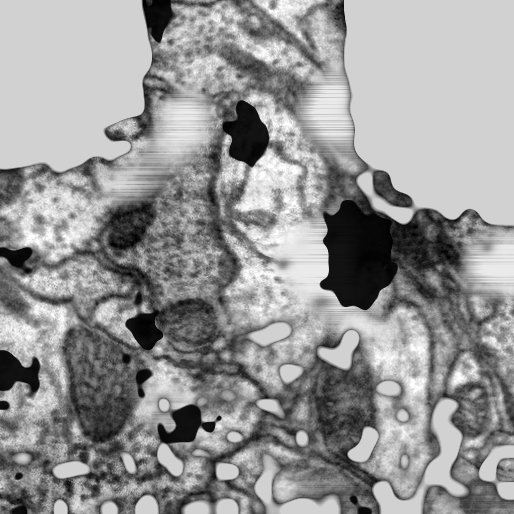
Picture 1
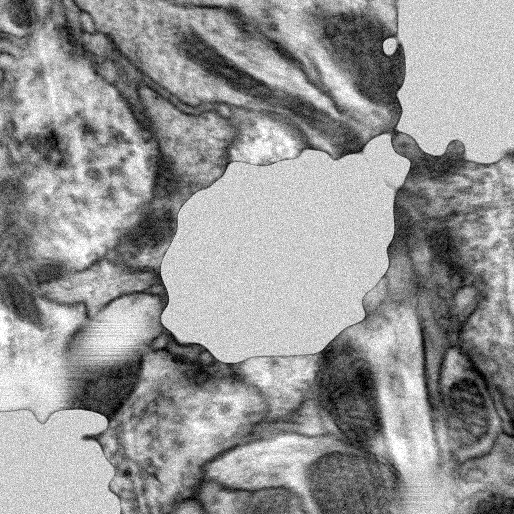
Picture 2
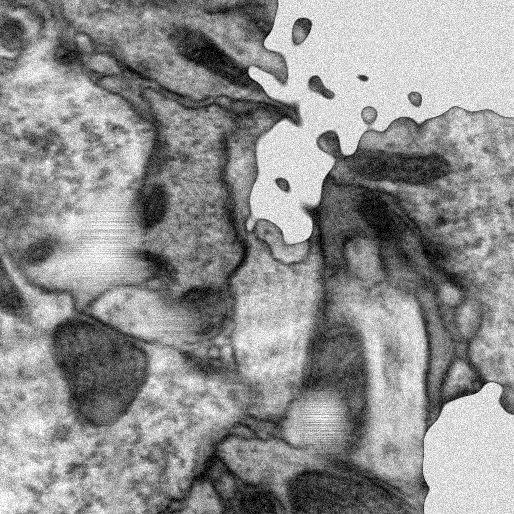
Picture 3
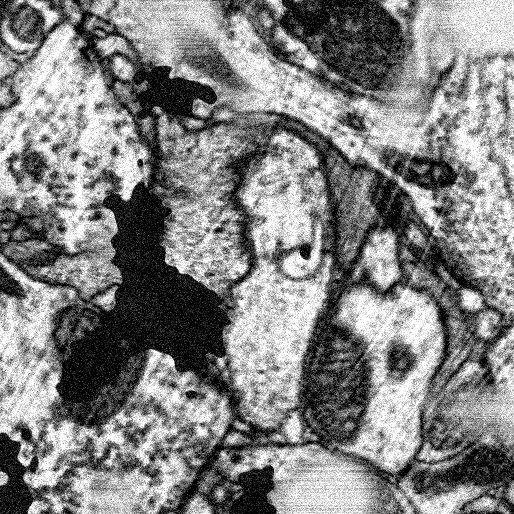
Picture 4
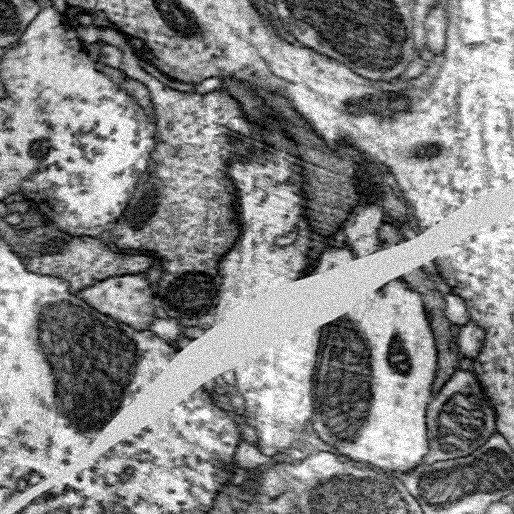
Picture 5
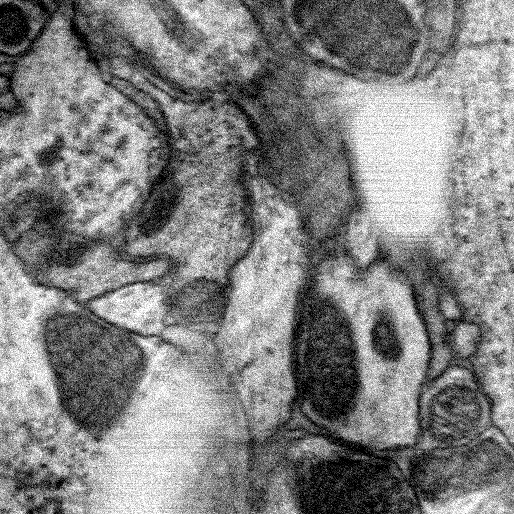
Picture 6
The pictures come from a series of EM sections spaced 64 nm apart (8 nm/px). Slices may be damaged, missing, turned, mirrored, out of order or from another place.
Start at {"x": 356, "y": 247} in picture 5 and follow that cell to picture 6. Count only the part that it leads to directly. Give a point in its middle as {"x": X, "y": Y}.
{"x": 364, "y": 227}

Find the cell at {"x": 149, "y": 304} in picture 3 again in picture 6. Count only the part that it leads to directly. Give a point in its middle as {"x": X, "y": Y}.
{"x": 140, "y": 307}

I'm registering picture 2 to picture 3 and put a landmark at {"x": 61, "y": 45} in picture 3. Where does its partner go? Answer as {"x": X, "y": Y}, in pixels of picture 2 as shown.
{"x": 67, "y": 22}

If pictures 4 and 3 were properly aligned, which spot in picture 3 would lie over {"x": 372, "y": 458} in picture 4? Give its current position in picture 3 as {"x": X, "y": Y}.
{"x": 377, "y": 466}

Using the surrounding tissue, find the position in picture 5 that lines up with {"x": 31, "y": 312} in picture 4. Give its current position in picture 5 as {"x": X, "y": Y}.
{"x": 17, "y": 310}

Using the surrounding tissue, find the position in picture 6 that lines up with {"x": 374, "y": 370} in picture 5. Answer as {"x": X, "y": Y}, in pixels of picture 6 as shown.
{"x": 358, "y": 357}

